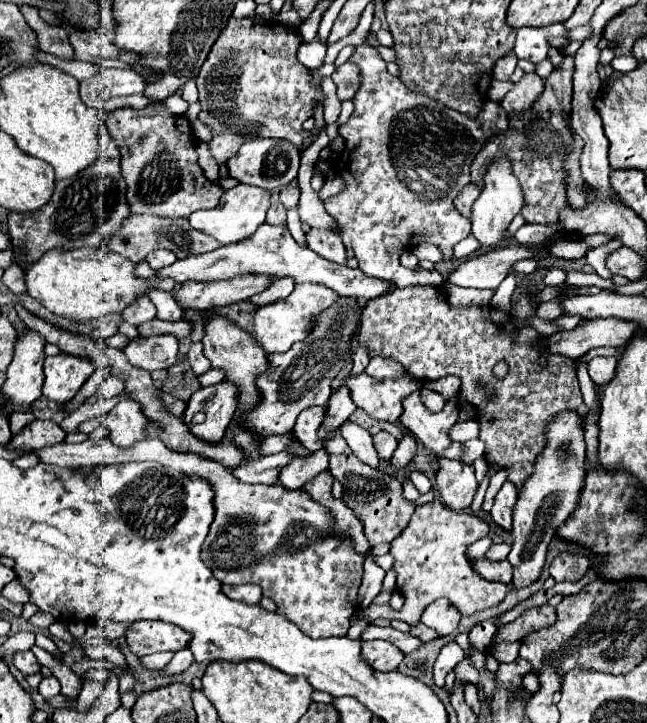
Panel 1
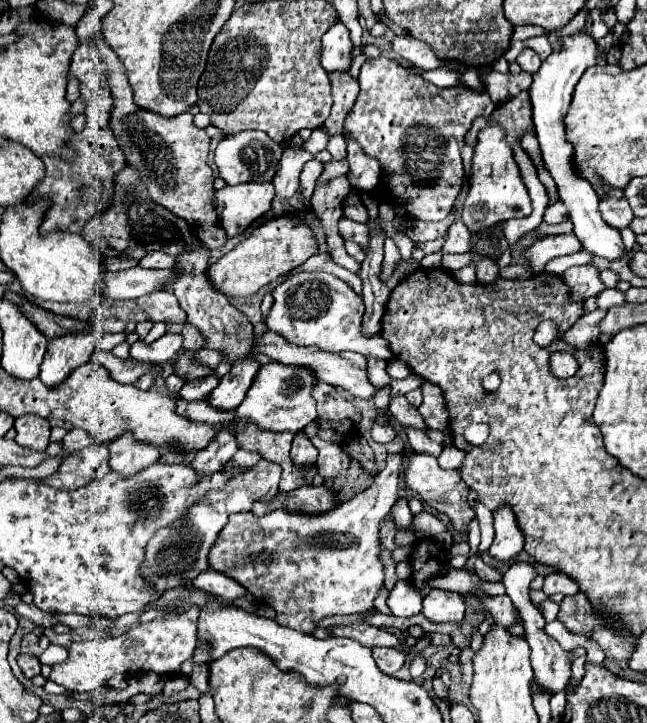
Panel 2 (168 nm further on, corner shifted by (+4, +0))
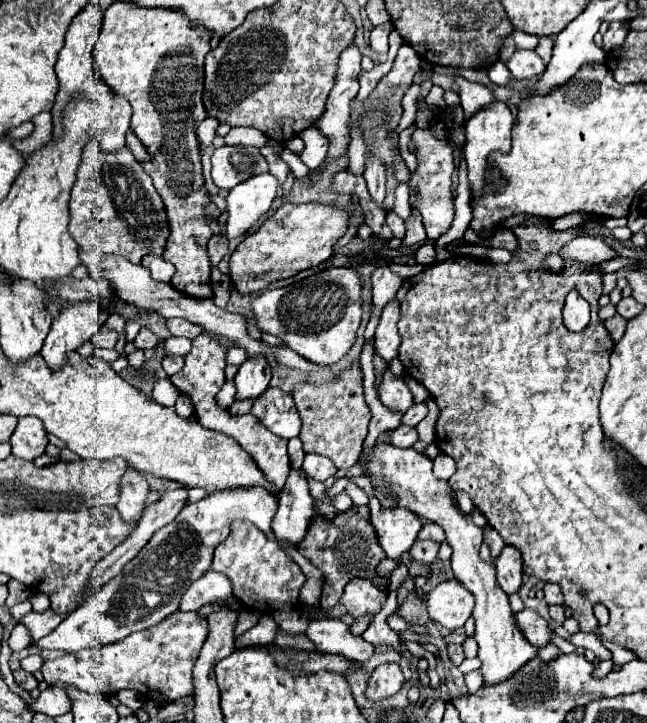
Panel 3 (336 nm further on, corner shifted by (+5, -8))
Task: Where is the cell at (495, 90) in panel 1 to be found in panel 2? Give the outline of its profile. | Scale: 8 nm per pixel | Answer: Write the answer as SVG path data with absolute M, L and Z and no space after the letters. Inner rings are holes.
M468 68L464 74L460 74L460 86L468 86L472 90L485 92L485 87L480 84L480 72L476 68Z

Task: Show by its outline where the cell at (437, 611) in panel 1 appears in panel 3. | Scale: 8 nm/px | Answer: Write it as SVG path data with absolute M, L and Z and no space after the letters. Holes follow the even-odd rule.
M447 580L437 584L427 596L429 618L449 630L461 628L473 610L473 596L457 584L457 580Z

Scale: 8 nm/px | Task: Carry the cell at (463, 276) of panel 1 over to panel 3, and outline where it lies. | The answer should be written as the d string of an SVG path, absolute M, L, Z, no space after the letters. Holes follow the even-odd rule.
M577 236L571 242L567 242L561 250L559 256L563 260L573 260L573 262L587 262L587 264L599 264L603 260L609 260L617 256L617 252L607 246L603 240L593 238L593 236Z

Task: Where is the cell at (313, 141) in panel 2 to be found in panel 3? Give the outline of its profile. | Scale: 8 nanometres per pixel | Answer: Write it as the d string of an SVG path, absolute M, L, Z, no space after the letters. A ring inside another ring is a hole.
M231 128L229 134L225 136L225 144L231 144L231 146L265 146L267 144L267 138L263 132L259 132L257 128Z

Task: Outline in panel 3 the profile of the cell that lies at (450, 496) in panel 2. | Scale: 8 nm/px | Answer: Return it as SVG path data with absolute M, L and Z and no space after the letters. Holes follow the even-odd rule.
M377 444L369 456L361 456L359 462L367 462L369 476L375 486L375 494L385 508L391 508L391 500L395 506L403 506L415 512L419 518L427 518L439 524L445 534L447 542L453 548L451 566L455 578L475 596L475 640L479 644L477 658L481 660L481 676L485 686L495 686L503 680L509 680L519 668L523 668L531 658L535 658L535 648L523 640L519 628L515 628L513 610L507 602L507 594L499 588L495 580L495 566L493 562L481 562L479 546L483 542L483 528L475 526L469 514L461 512L451 486L445 480L437 480L431 474L431 460L413 450L413 448L395 448L391 444Z

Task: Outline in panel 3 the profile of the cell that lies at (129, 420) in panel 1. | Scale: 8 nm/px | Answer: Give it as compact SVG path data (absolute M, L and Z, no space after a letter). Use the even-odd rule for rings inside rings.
M127 468L127 472L121 476L121 492L119 492L119 502L117 510L125 520L137 520L139 512L143 508L143 500L147 498L147 480L141 472Z

